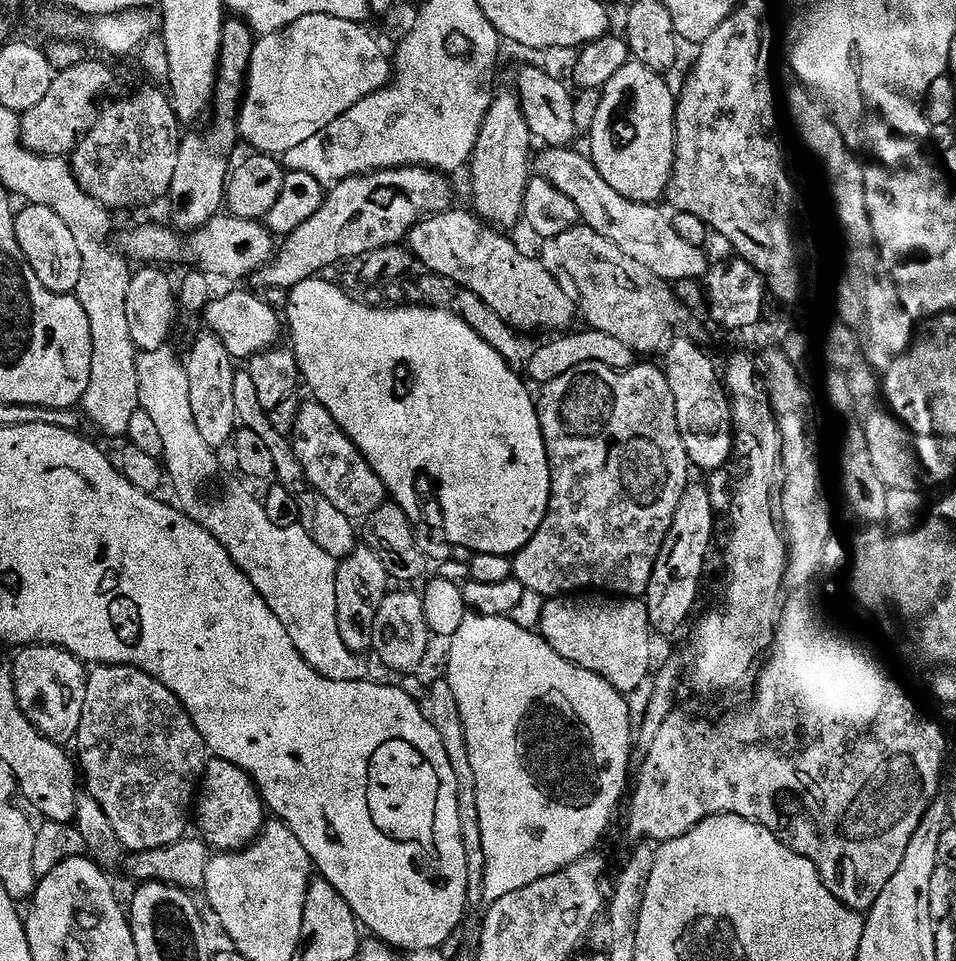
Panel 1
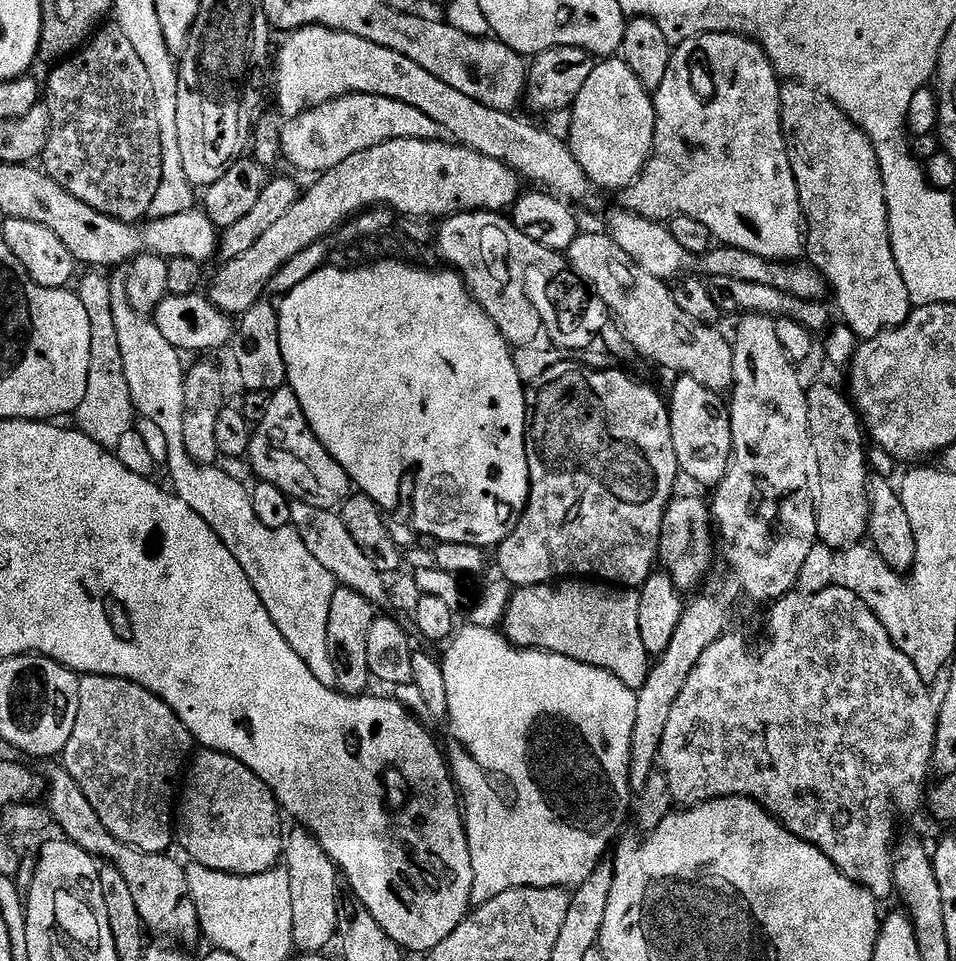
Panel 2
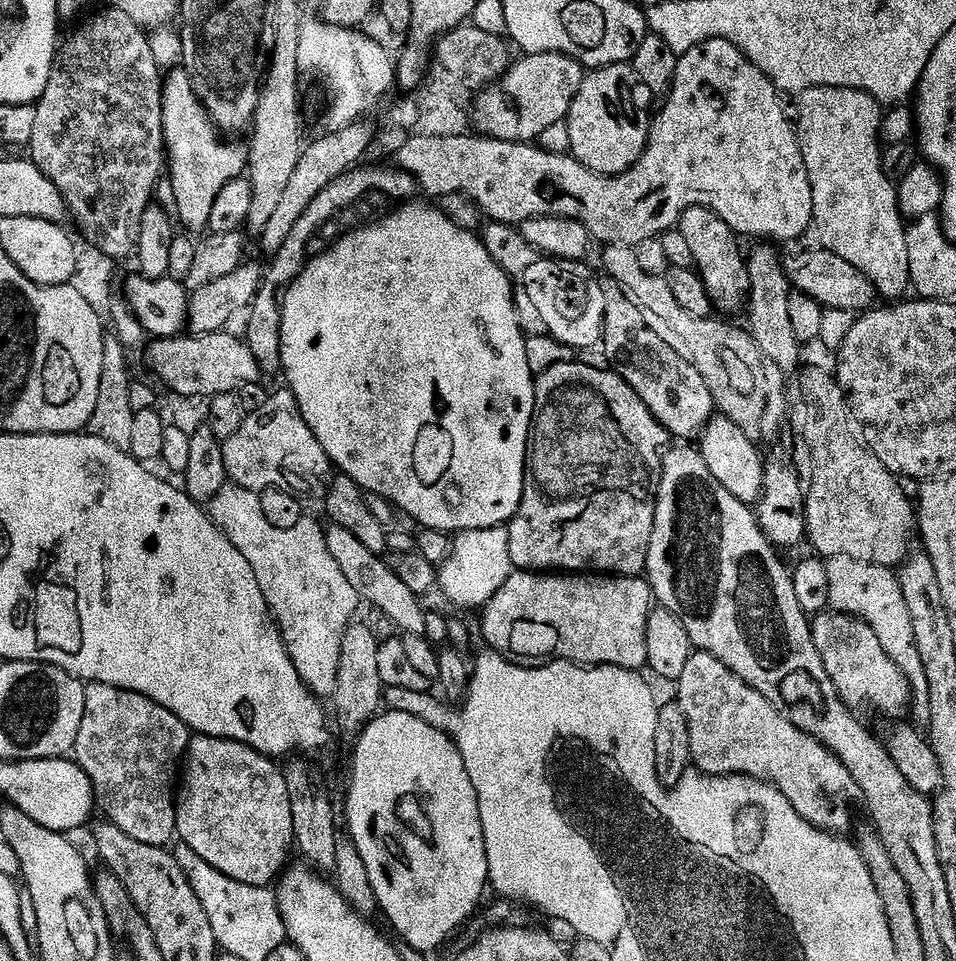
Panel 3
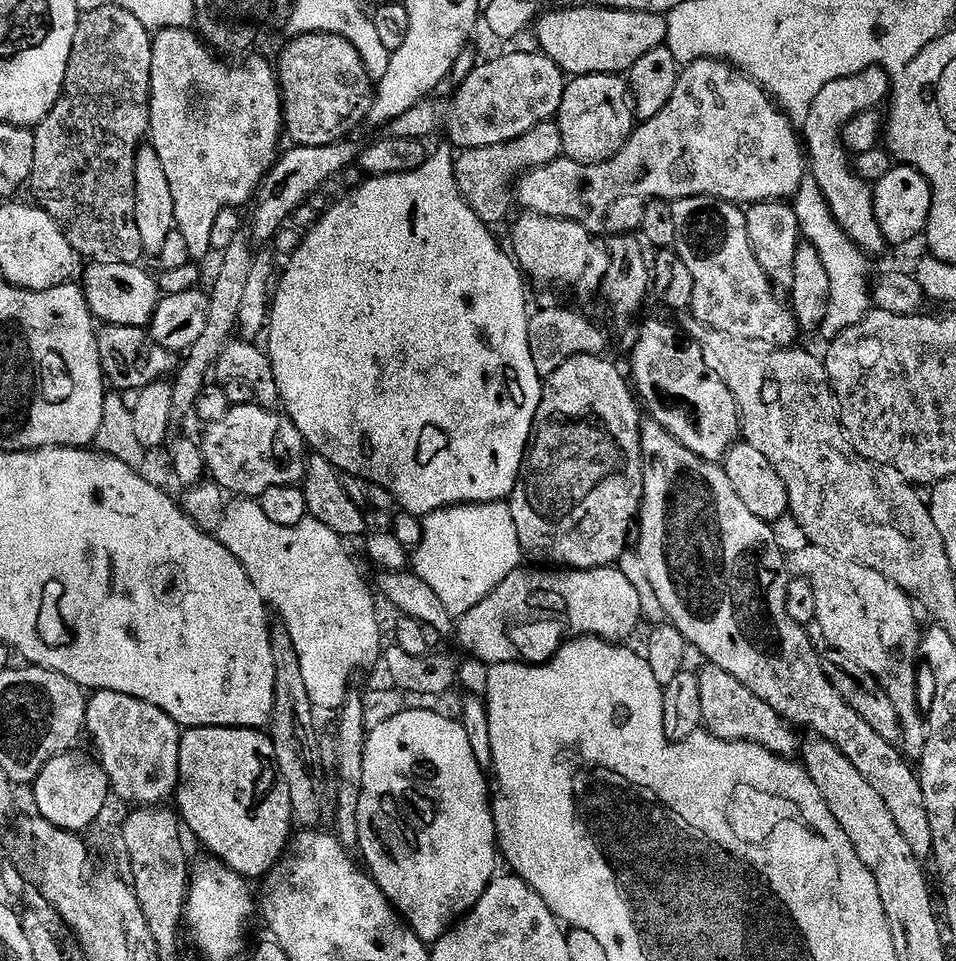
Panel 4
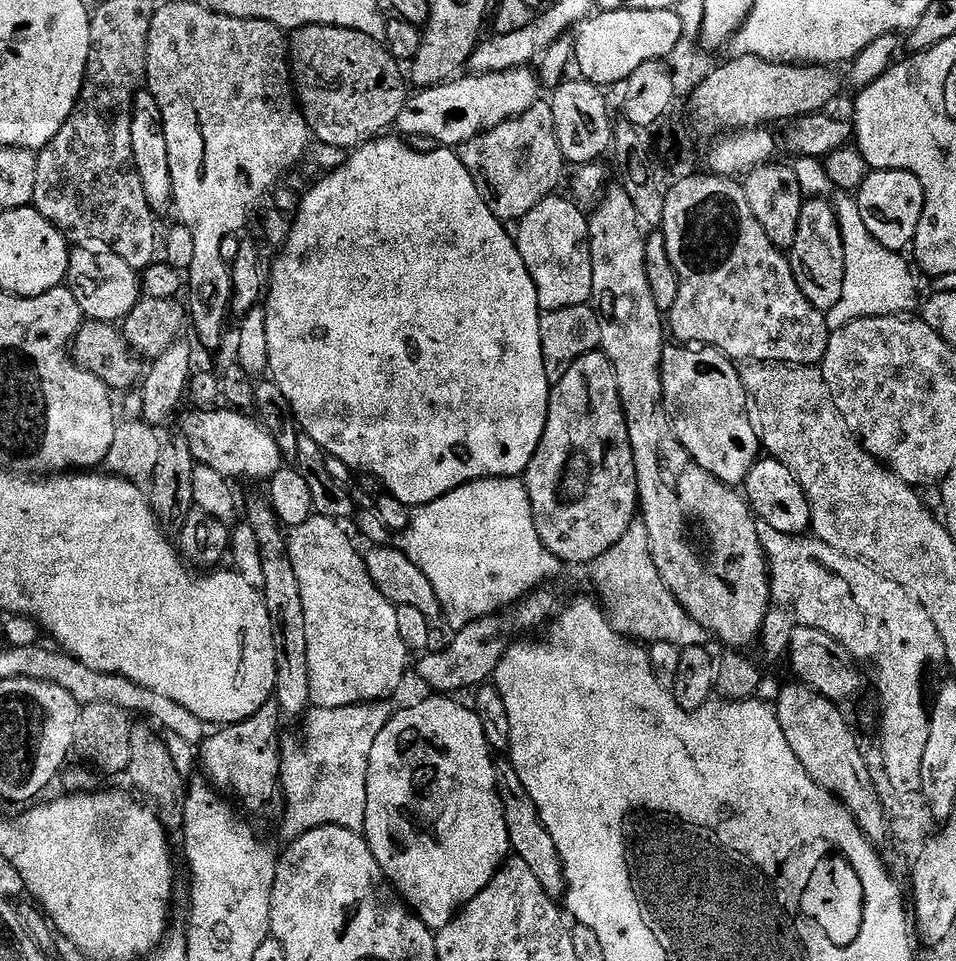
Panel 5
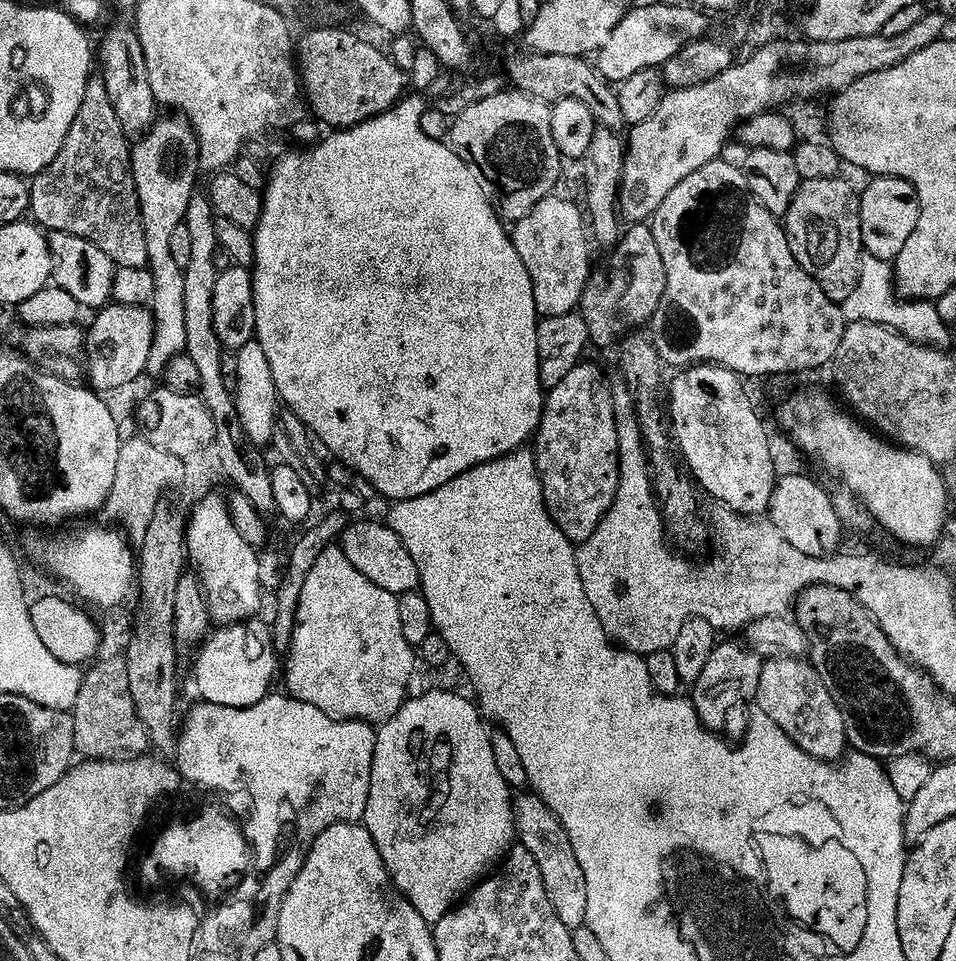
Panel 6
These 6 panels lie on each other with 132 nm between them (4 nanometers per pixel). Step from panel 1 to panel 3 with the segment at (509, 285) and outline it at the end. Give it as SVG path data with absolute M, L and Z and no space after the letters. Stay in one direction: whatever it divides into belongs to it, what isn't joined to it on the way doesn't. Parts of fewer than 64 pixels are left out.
M485 223L482 228L482 239L496 265L511 278L516 298L516 310L520 313L525 325L537 324L540 327L537 329L543 330L568 350L592 348L595 345L597 347L601 343L606 292L598 283L588 280L587 263L574 260L554 260L551 256L544 255L543 252L537 252L510 224Z

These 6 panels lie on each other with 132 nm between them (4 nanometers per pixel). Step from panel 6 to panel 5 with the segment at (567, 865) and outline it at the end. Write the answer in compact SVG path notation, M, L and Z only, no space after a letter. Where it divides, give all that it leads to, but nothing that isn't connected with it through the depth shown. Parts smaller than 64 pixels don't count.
M497 759L495 766L496 789L498 798L502 802L502 814L506 818L509 849L514 853L515 859L526 862L526 866L530 866L530 870L534 870L534 878L538 878L538 882L542 882L542 890L546 890L548 896L563 897L566 889L562 858L554 846L554 840L550 838L530 794L526 794L526 786L522 786L522 778L518 778L511 759Z

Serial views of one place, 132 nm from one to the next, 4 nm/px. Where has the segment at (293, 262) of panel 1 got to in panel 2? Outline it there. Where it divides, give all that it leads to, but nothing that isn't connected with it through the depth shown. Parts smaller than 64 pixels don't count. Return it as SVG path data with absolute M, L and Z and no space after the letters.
M444 138L384 140L378 146L370 146L370 150L350 154L346 162L338 162L338 166L313 180L316 181L306 188L295 206L280 221L274 222L274 226L270 226L270 230L266 230L266 234L262 234L262 238L258 238L258 242L254 242L254 246L246 250L246 254L221 263L212 285L206 288L208 299L214 306L218 306L218 310L233 318L240 318L262 300L267 293L267 284L296 254L324 237L331 237L345 221L361 210L383 206L404 218L447 218L460 212L503 213L511 209L522 194L522 177L509 164L486 158L486 154L478 154L473 148L465 148L462 144L449 142Z

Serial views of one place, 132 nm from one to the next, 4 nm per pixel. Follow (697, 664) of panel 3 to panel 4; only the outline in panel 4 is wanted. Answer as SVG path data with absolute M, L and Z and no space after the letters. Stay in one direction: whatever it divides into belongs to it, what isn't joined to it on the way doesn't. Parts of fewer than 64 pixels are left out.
M704 666L704 669L699 669L698 675L702 690L703 727L707 731L723 740L749 740L752 744L762 745L776 756L792 758L797 755L798 740L796 744L796 736L792 733L795 731L781 720L770 705L762 702L762 698L742 686L738 678L715 666Z

